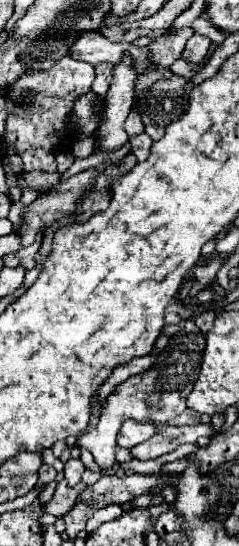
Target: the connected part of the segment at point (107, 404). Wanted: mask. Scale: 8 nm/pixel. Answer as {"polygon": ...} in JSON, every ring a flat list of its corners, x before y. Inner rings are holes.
{"polygon":[[188,320,184,326,184,336,172,336,168,346,162,350,162,354,146,372,120,382,108,398,100,400,100,420,94,428,80,434,78,448,92,450,92,456,100,466,100,470,110,470,116,464,116,448,118,448,116,438,120,432,120,424,124,424,124,420,140,420,142,424,168,422,168,426,198,424,200,414,186,406,186,396,188,392,192,392,196,384,202,352,204,352,204,334,192,320]]}

